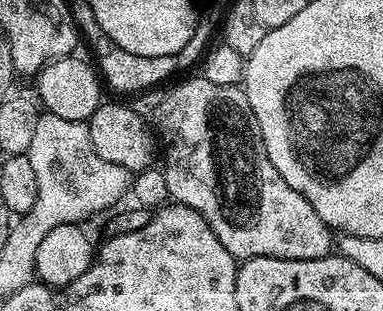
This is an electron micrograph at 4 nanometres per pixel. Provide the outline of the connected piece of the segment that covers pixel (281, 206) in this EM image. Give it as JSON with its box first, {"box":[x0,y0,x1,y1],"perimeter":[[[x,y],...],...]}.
{"box":[152,75,332,261],"perimeter":[[[195,75],[195,80],[186,80],[183,84],[178,84],[174,89],[167,91],[159,108],[152,117],[152,128],[160,141],[160,156],[166,159],[166,164],[161,165],[164,178],[168,178],[168,190],[170,191],[170,200],[175,204],[183,204],[192,210],[196,210],[212,226],[216,238],[224,242],[224,250],[232,254],[235,261],[251,260],[252,258],[284,258],[285,260],[311,260],[312,258],[324,258],[331,255],[332,240],[330,236],[332,230],[322,221],[320,214],[308,206],[308,198],[304,194],[296,194],[284,178],[280,178],[280,170],[272,166],[272,158],[268,158],[268,150],[264,150],[264,138],[260,134],[260,126],[256,122],[256,114],[252,114],[252,106],[248,106],[248,98],[245,91],[238,86],[216,86],[212,82],[205,80],[202,75]]]}

